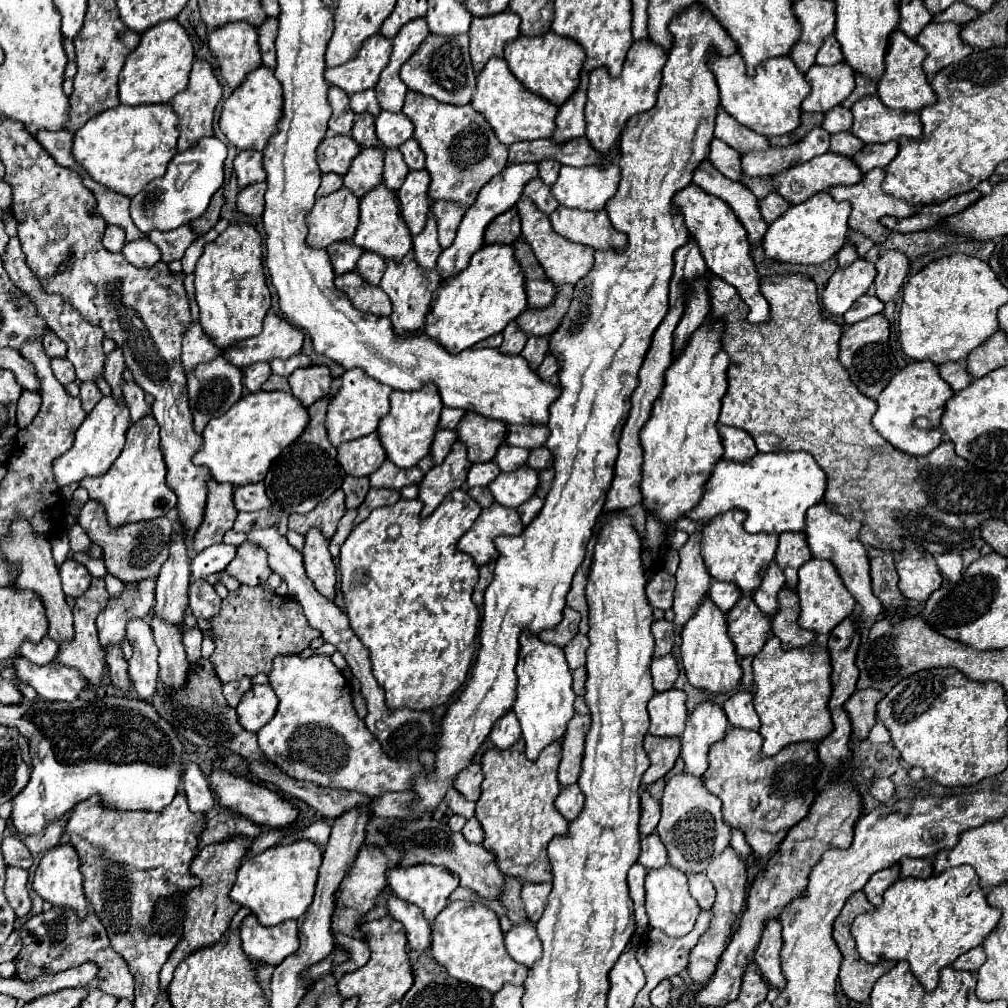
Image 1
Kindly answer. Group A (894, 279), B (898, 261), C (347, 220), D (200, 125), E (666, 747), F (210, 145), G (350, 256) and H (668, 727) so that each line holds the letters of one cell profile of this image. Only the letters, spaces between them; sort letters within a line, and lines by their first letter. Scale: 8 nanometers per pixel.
A B
C
D
E
F
G
H

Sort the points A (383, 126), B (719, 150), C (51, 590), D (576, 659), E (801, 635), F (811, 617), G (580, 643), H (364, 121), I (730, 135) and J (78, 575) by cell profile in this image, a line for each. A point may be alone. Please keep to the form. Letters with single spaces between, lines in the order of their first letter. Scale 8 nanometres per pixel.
A
B
C
D G
E
F
H
I
J

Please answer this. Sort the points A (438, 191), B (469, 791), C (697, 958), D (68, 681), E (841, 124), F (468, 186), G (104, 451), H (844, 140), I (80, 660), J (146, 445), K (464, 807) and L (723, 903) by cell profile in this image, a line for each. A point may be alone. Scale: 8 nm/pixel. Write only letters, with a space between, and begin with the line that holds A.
A F
B
C L
D
E
G
H
I
J
K

